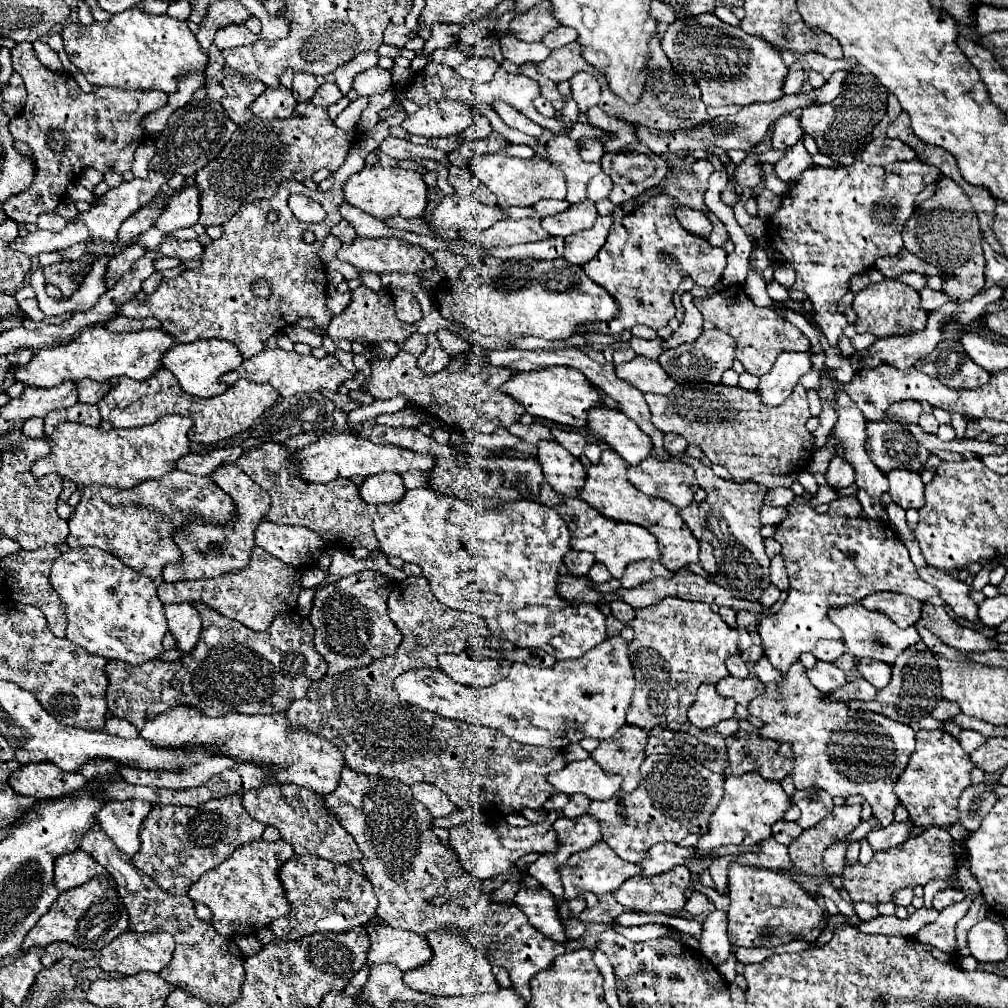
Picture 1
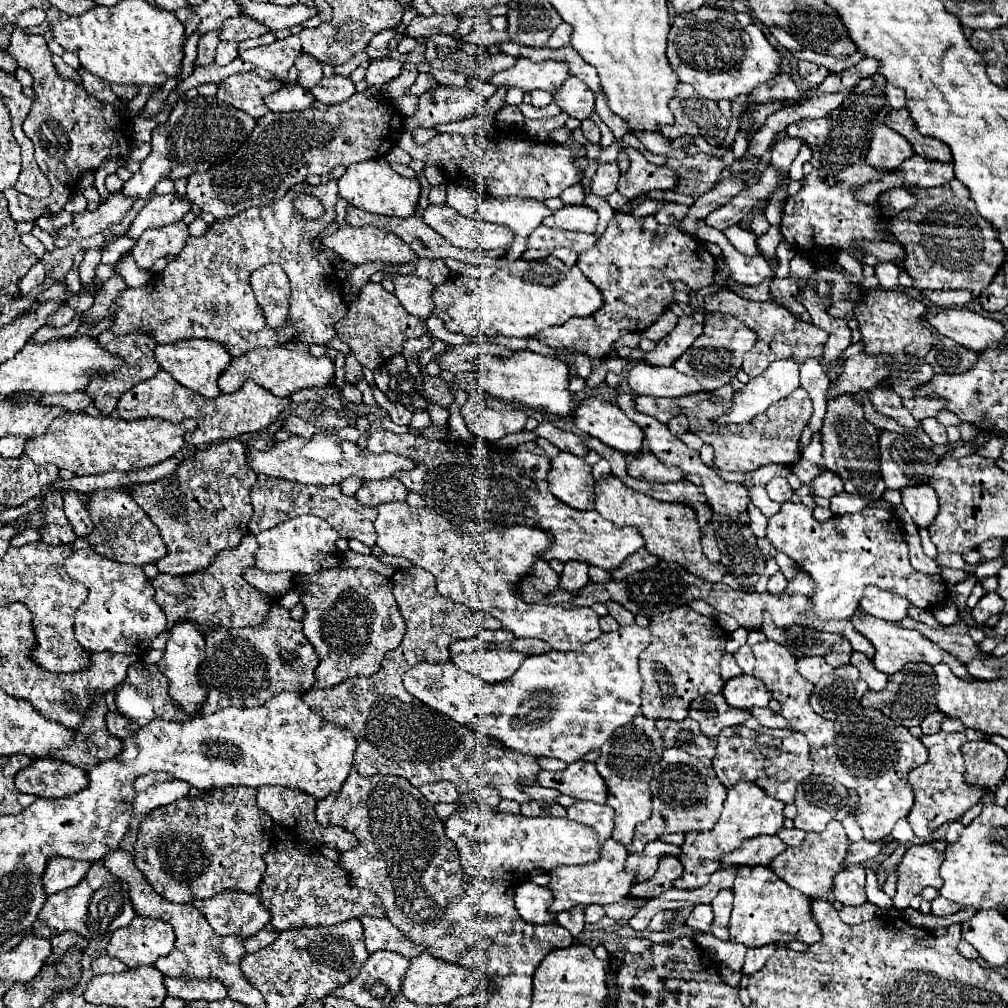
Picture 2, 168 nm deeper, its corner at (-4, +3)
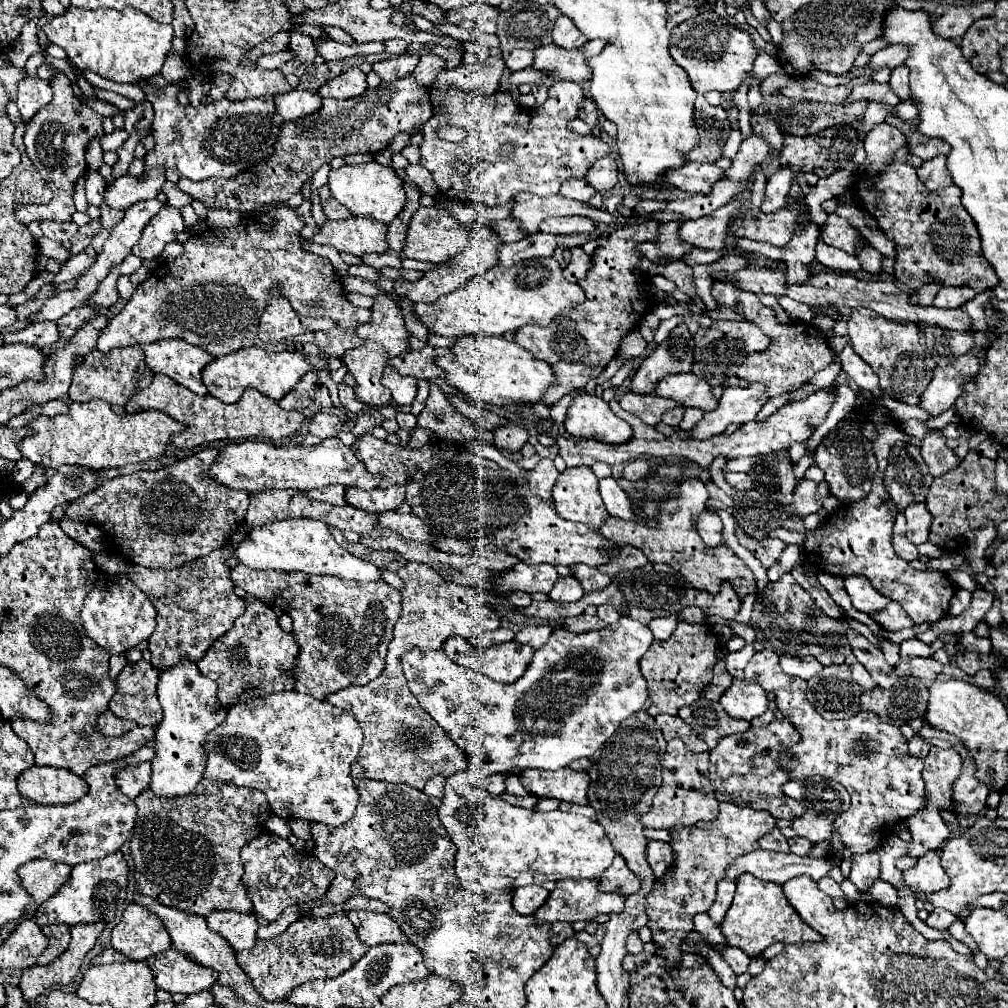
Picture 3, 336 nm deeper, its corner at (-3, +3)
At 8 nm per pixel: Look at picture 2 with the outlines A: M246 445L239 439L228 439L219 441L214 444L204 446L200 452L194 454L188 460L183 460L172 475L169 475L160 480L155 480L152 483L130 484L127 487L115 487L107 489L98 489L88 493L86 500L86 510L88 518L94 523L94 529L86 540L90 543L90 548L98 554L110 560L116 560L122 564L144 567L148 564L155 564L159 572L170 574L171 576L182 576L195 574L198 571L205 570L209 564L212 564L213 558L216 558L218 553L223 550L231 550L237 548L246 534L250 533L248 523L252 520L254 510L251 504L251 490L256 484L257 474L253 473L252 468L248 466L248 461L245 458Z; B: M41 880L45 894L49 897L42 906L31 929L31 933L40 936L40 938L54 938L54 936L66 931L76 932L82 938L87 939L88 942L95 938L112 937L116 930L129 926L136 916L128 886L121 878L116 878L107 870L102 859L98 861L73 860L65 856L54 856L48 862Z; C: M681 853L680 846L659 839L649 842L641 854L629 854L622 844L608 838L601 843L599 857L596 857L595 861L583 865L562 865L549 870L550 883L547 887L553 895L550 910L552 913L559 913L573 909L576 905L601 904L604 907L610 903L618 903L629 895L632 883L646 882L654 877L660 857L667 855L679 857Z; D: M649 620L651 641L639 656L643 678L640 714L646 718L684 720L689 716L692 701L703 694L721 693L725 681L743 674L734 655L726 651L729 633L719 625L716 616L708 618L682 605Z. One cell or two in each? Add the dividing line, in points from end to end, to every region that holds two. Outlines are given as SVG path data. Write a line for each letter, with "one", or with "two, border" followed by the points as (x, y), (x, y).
A: two, border (130, 486), (131, 496), (155, 525), (167, 547), (167, 552), (155, 565)
B: two, border (93, 861), (84, 877), (78, 883), (49, 895)
C: two, border (629, 854), (625, 860), (625, 867), (633, 873), (635, 881)
D: two, border (726, 651), (721, 656), (719, 662), (719, 674), (725, 680)

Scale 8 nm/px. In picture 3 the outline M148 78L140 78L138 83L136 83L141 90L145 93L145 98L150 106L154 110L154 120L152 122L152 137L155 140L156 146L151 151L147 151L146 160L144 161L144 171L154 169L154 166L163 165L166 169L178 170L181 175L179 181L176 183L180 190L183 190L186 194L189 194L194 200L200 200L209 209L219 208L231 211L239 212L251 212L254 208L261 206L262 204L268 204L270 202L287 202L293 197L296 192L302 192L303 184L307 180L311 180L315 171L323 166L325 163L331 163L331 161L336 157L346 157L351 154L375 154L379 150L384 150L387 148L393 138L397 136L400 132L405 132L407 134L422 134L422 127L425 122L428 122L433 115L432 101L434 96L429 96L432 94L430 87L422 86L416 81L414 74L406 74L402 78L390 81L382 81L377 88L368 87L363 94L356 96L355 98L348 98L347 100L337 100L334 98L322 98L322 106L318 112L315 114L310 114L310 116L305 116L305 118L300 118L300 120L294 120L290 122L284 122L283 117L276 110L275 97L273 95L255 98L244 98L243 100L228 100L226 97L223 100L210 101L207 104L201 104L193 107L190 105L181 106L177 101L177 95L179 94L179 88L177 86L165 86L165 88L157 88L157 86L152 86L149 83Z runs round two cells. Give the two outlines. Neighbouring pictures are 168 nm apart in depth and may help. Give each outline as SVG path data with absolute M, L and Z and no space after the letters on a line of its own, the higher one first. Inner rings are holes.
M414 74L382 81L377 88L368 87L363 94L347 100L322 98L322 106L315 114L290 122L284 122L279 141L274 144L275 153L270 161L242 171L235 178L206 178L193 181L181 176L176 183L180 190L194 200L200 200L209 209L219 208L239 212L251 212L270 202L287 202L296 192L302 192L303 184L311 180L315 171L336 157L351 154L375 154L387 148L400 132L422 134L422 127L433 115L434 96L430 87L422 86Z
M140 78L136 83L154 110L152 137L156 146L147 151L145 172L163 165L166 169L178 170L188 180L201 181L211 177L232 179L242 171L270 161L275 153L274 144L279 141L284 119L276 110L273 95L235 101L225 97L207 104L200 103L196 107L181 106L177 101L177 86L157 88L147 79Z

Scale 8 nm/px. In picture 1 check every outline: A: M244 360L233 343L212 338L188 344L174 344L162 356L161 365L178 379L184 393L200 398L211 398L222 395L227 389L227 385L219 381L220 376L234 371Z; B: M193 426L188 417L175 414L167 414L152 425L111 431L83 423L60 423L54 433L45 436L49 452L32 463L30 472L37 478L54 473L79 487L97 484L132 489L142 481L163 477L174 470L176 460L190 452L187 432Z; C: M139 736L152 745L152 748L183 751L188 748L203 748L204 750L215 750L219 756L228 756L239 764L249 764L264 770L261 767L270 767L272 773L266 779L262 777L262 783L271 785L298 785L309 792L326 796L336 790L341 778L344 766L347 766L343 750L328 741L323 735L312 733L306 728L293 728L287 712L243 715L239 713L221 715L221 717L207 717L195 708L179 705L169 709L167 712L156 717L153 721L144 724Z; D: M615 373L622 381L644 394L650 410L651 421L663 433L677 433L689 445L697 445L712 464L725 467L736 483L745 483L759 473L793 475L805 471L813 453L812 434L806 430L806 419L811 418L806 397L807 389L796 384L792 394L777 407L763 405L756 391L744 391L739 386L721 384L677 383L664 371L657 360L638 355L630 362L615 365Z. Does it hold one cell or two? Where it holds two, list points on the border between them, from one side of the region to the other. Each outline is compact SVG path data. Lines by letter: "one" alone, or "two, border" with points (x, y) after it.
A: one
B: one
C: one
D: two, border (678, 383), (668, 394), (649, 392), (644, 394)

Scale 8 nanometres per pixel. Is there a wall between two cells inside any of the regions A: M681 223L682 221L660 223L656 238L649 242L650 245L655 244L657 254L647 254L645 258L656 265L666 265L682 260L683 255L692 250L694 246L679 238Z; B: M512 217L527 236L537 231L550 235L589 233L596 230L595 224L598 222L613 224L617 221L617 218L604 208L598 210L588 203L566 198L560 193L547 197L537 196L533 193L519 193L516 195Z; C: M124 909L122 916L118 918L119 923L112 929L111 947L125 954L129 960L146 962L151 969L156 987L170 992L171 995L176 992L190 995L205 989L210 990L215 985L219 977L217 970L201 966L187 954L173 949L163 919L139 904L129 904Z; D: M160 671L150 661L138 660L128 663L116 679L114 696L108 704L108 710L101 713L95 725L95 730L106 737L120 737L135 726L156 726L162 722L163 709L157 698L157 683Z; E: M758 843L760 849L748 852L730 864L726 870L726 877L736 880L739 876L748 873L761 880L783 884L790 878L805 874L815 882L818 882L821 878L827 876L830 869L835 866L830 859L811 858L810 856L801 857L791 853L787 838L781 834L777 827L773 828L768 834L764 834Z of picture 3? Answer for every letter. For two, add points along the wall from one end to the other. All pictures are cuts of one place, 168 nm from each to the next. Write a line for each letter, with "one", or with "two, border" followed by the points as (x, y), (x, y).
A: one
B: two, border (595, 223), (591, 219), (580, 215), (548, 216), (538, 226), (538, 230)
C: two, border (171, 947), (153, 953), (143, 960)
D: two, border (108, 709), (115, 715), (130, 719), (138, 724)
E: two, border (760, 849), (775, 851), (789, 851)

